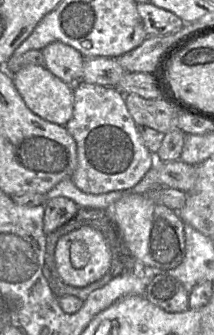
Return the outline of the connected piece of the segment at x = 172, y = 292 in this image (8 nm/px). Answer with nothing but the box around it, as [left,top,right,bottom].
[144,273,189,313]

